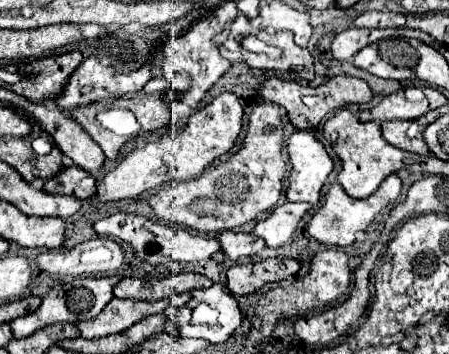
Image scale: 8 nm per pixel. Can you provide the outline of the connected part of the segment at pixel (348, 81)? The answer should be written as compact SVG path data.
M347 75L331 77L327 83L315 87L315 89L303 87L303 85L299 85L297 81L283 81L283 79L271 77L271 79L267 79L267 81L259 87L259 95L261 95L263 99L271 101L271 103L277 103L277 105L285 107L287 113L289 113L291 123L293 123L297 129L315 129L327 113L333 113L333 111L337 111L339 107L349 105L349 103L367 103L367 101L373 99L373 91L371 91L371 87L367 85L367 81L363 81L363 79L359 79L359 77L347 77Z

